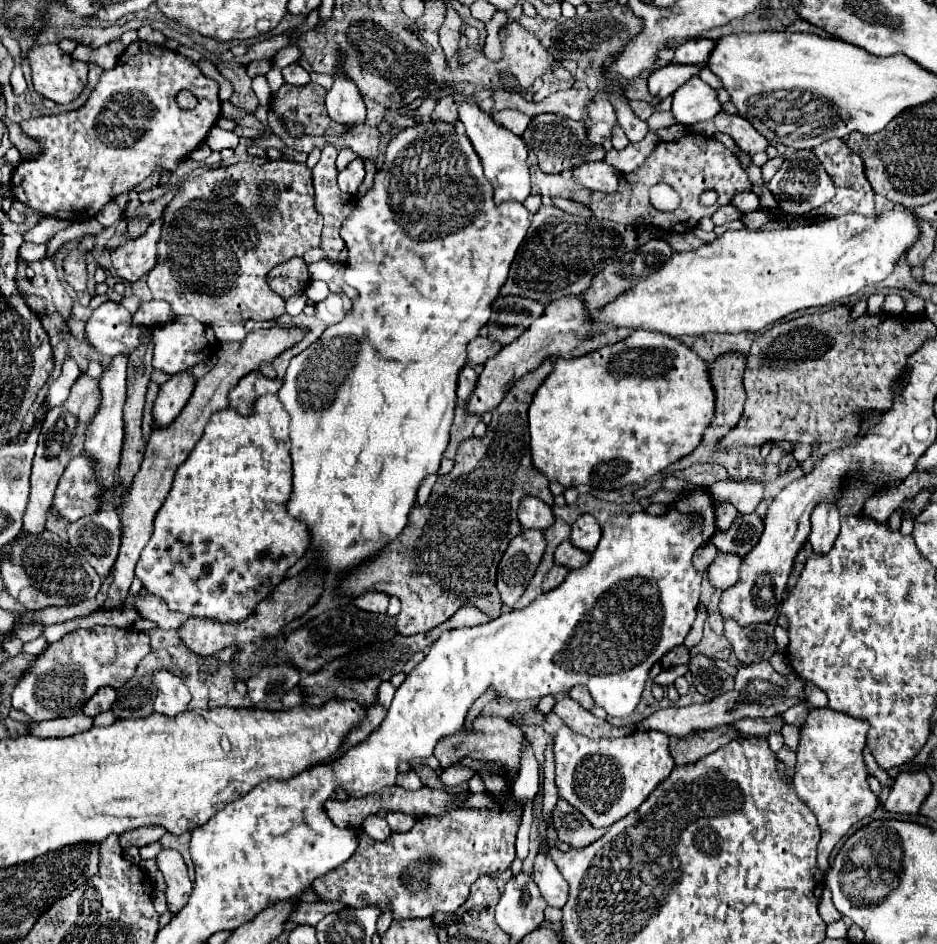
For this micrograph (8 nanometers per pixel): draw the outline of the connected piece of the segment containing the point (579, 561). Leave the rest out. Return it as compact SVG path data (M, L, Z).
M564 541L556 547L554 551L554 563L556 565L562 565L566 569L580 569L584 567L584 563L588 561L588 553L580 553L580 549L576 549L570 541Z

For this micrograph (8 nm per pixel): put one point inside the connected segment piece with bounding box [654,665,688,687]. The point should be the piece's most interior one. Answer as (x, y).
(669, 675)

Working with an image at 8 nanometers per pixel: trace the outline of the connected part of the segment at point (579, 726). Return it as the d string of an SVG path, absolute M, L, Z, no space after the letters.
M564 697L562 701L556 703L554 713L576 733L586 735L590 739L600 739L600 737L621 737L632 733L636 729L635 724L627 724L625 728L615 728L608 721L602 721L594 717L588 709L580 707L574 699Z

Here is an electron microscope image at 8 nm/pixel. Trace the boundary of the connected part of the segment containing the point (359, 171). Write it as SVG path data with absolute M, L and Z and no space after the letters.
M358 157L356 161L352 161L344 171L338 173L338 187L350 195L356 195L358 193L358 187L362 185L364 181L364 163L362 163L362 157Z

